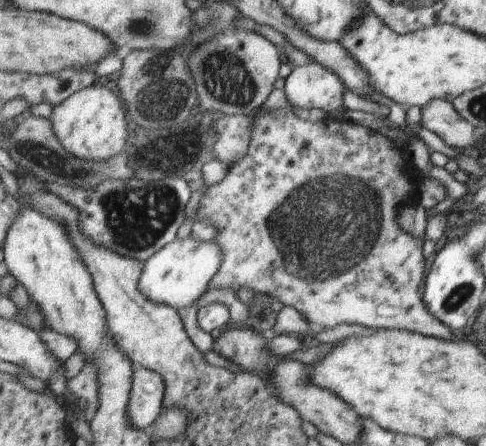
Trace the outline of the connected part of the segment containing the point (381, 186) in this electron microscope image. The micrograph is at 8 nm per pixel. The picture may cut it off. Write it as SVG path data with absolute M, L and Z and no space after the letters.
M291 107L271 110L267 115L257 116L252 128L253 137L250 148L243 159L231 166L222 182L212 185L202 195L198 219L216 227L218 232L214 239L222 248L224 255L222 265L217 270L209 288L230 287L236 293L243 287L250 287L256 295L270 303L278 301L281 306L290 305L294 307L312 327L316 328L335 327L337 323L345 323L345 325L355 323L363 325L363 327L407 330L437 339L451 339L451 329L429 315L423 309L424 305L421 305L421 301L417 297L417 285L423 279L423 269L425 269L423 253L421 253L423 238L414 238L407 235L395 221L395 213L411 197L411 191L413 191L411 183L407 181L405 173L401 171L401 167L403 167L403 159L399 155L401 149L395 148L389 139L377 132L369 131L362 125L352 124L340 119L340 117L326 117L321 121L313 122L311 119L303 119L303 115L295 115L291 111Z

